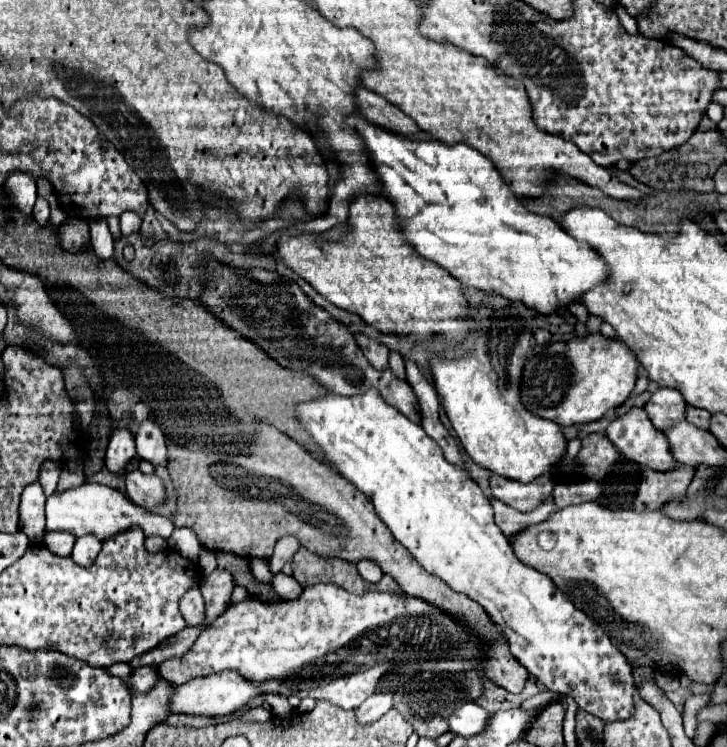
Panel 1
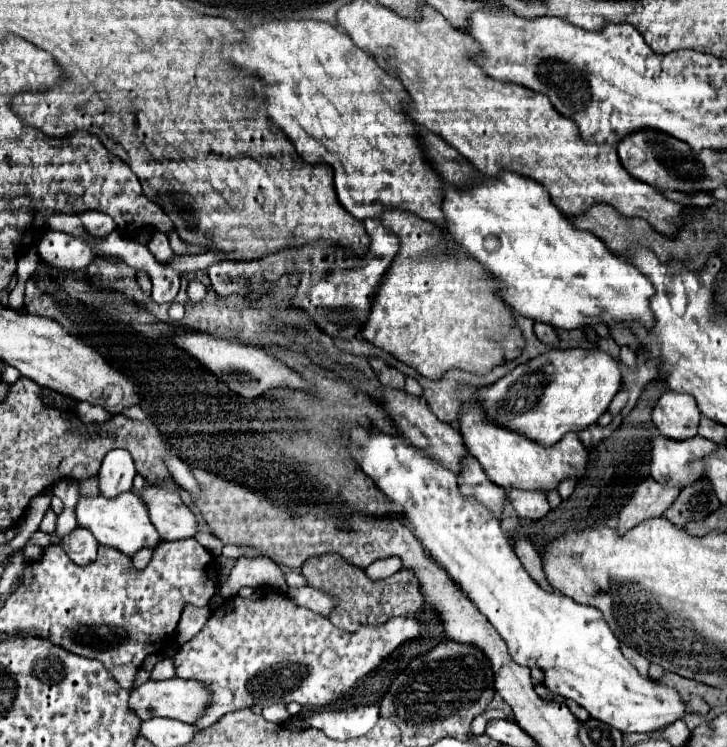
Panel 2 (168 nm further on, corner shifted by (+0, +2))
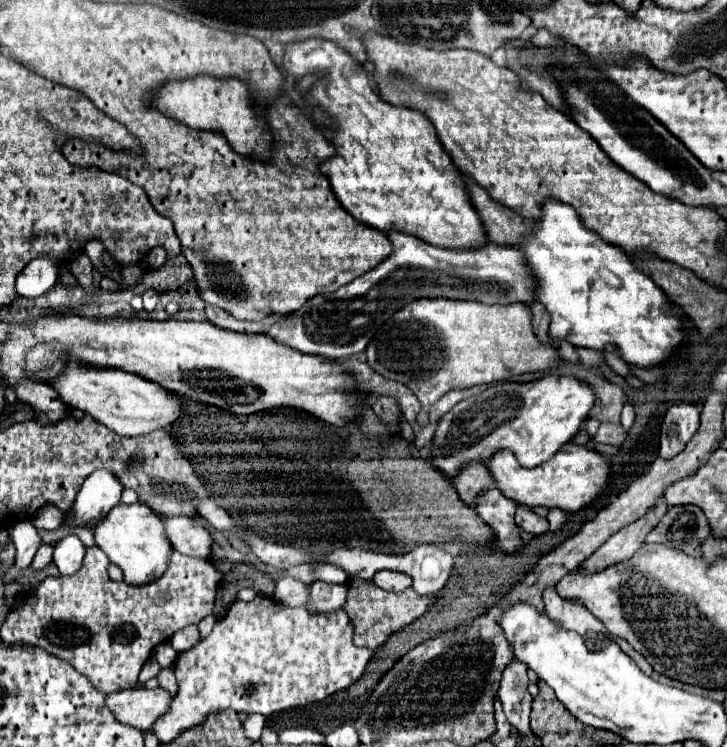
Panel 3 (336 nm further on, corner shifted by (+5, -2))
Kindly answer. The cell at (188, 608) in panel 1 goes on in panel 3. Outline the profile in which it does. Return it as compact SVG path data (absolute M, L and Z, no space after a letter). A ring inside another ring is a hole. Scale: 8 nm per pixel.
M187 625L183 627L181 631L177 631L173 637L171 637L171 645L177 653L181 651L187 651L189 647L193 647L195 643L199 641L199 629L197 625Z

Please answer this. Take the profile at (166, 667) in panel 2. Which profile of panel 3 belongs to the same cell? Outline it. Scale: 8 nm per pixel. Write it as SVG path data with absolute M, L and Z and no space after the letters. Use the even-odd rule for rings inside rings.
M161 669L159 675L157 675L157 679L159 679L159 685L163 689L167 689L173 697L177 695L177 679L173 675L173 669Z

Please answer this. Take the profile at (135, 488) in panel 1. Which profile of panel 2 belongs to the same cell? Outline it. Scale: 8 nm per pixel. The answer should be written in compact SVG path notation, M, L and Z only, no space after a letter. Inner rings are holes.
M148 483L142 487L142 491L138 491L138 497L144 501L152 525L160 533L162 541L194 537L196 517L182 503L176 491L164 489L156 483Z

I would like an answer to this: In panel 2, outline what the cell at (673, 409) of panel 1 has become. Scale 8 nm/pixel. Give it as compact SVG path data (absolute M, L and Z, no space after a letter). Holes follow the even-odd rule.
M666 391L652 411L652 423L670 439L688 439L698 435L698 421L700 411L694 397L688 393Z

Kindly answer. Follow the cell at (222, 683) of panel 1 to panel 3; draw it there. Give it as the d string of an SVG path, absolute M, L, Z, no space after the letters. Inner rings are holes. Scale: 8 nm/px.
M125 689L125 691L117 691L113 695L107 695L105 699L109 703L109 709L113 711L115 719L137 727L139 731L147 731L155 719L159 719L169 703L171 703L171 695L165 689Z

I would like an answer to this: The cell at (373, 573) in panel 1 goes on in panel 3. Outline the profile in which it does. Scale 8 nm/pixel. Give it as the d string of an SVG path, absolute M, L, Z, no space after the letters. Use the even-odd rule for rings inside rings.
M379 571L379 573L375 573L373 581L381 589L387 589L387 591L393 591L393 593L403 591L405 587L411 587L411 583L413 583L413 579L409 575L397 573L397 571Z

